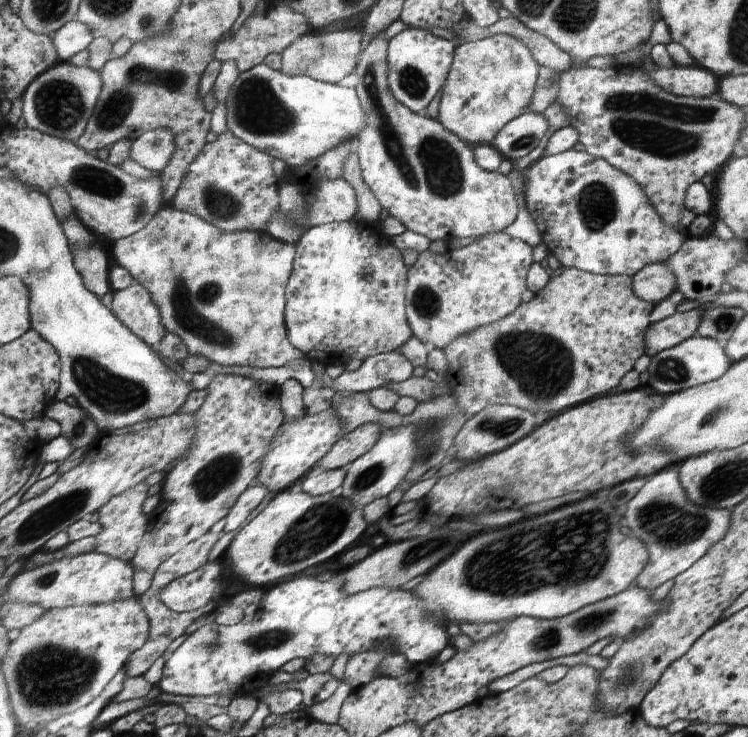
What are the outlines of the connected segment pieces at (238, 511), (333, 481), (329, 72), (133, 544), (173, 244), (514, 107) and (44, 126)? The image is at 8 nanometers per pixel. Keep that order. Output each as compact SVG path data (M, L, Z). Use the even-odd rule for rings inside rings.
M260 483L249 486L249 488L238 497L236 504L230 508L230 512L225 516L226 524L222 532L226 533L236 530L237 528L242 528L244 524L250 522L250 519L265 504L265 501L267 501L270 496L271 493L268 488L262 486Z
M348 466L332 470L313 468L297 483L296 489L314 497L332 493L332 490L337 490L344 482L348 469Z
M349 27L335 28L330 32L310 29L308 33L298 36L282 52L279 71L290 76L308 76L317 81L334 84L357 68L356 62L358 62L358 54L362 52L363 44L364 42L360 42L360 32L350 30Z
M145 482L134 486L118 494L118 497L112 498L110 502L106 502L102 509L98 509L99 523L102 526L100 534L96 536L97 553L110 555L114 558L122 559L124 562L130 563L134 554L137 553L138 544L142 540L142 536L146 532L147 518L142 512L142 504L148 498L148 485Z
M165 205L162 206L161 210L158 210L157 214L154 214L154 218L145 225L144 229L138 230L137 233L131 234L129 237L121 238L120 241L116 241L110 245L116 262L122 268L129 270L134 280L140 282L142 286L146 287L146 290L150 291L154 304L158 306L158 310L161 310L162 326L165 326L167 332L180 337L180 340L186 345L189 354L204 356L211 363L219 364L220 366L241 366L248 368L280 368L280 366L288 366L292 360L304 357L302 352L298 352L288 340L286 326L284 326L284 304L286 304L286 300L284 300L284 286L286 286L288 278L292 274L293 261L296 260L297 247L294 244L279 241L268 231L222 231L217 226L214 226L214 224L210 224L206 220L198 218L198 216L174 210L174 207Z
M494 34L478 41L467 41L458 45L436 119L471 146L491 145L513 118L529 110L538 80L540 64L518 38Z
M69 61L59 62L34 78L25 94L22 94L21 123L44 134L76 143L84 134L101 90L99 72L88 67L72 66Z

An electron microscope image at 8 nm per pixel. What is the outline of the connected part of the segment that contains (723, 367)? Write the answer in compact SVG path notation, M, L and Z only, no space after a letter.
M695 334L688 340L667 348L651 358L647 368L649 380L646 385L662 396L674 394L720 378L722 374L726 374L731 364L732 360L717 340Z

